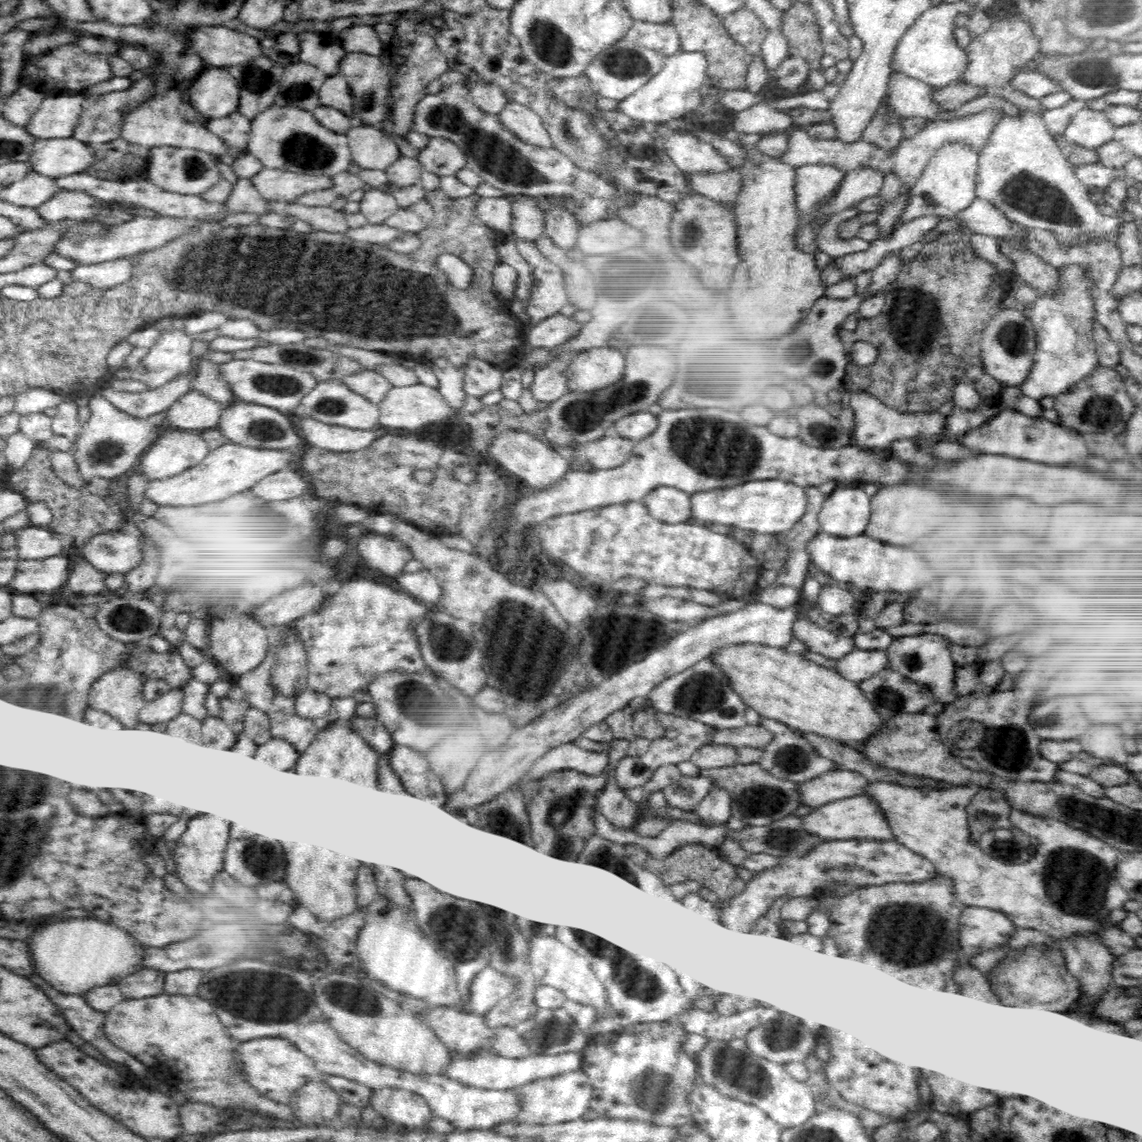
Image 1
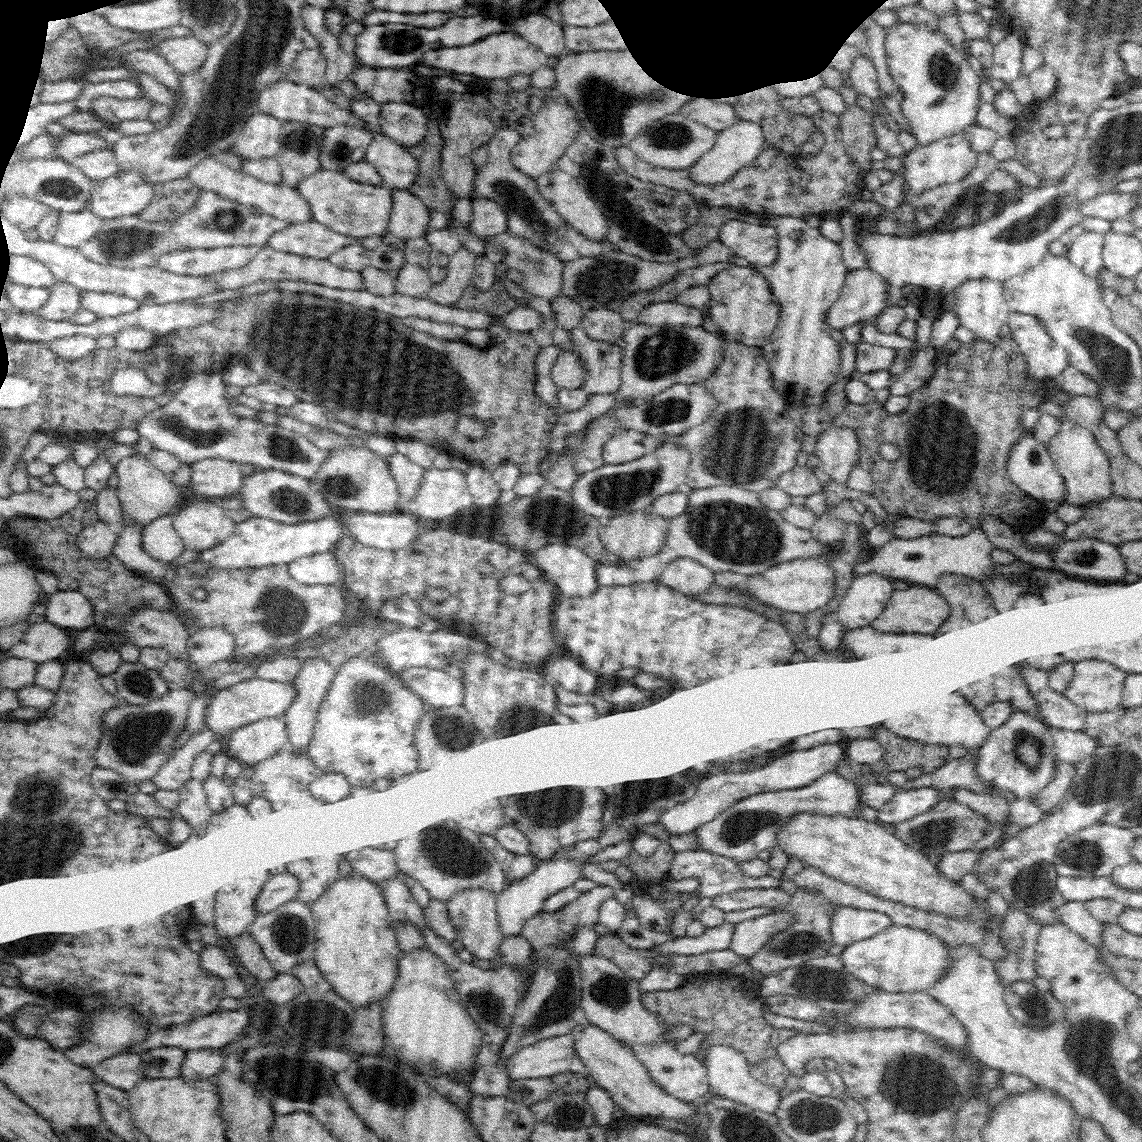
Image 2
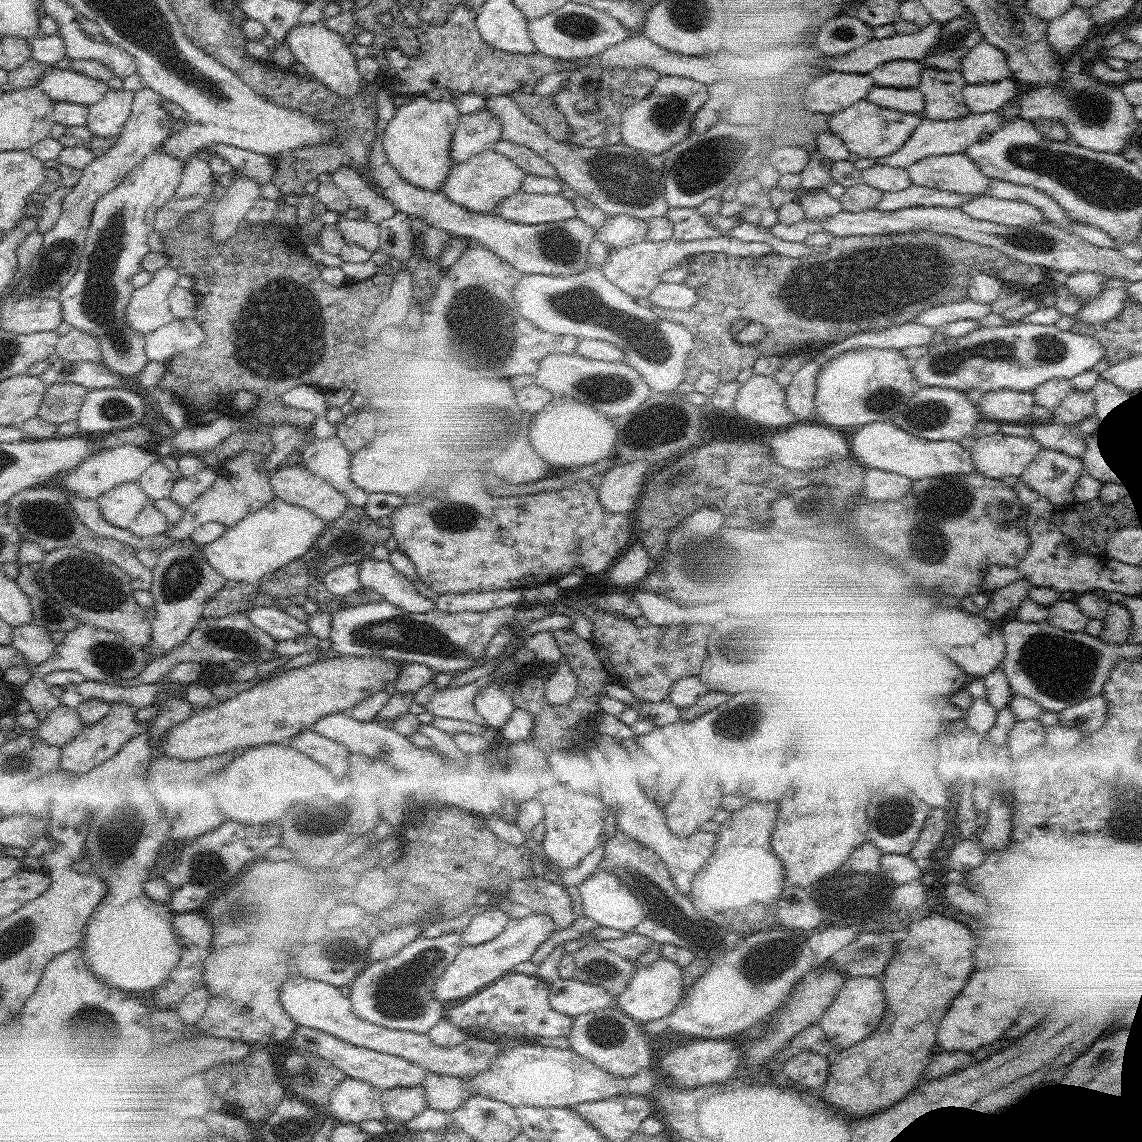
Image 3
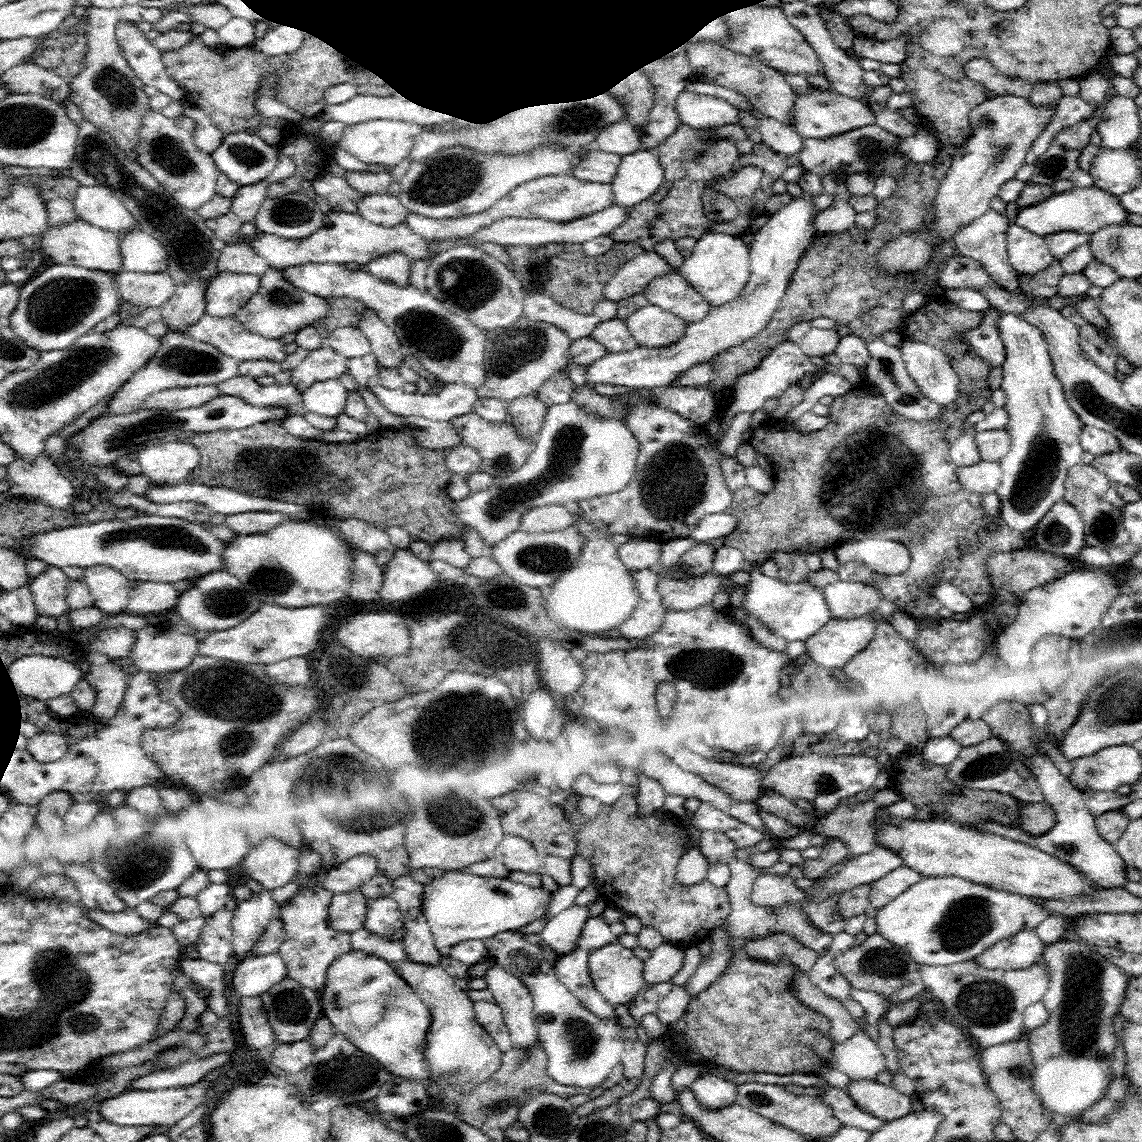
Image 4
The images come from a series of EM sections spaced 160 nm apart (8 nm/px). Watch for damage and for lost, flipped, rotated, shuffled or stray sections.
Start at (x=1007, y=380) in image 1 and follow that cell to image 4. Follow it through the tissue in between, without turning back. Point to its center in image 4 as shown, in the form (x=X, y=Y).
(x=984, y=478)

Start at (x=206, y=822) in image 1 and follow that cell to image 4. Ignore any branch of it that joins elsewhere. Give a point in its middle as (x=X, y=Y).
(x=252, y=917)

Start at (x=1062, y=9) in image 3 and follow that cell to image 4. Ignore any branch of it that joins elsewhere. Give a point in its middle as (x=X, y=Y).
(x=98, y=206)

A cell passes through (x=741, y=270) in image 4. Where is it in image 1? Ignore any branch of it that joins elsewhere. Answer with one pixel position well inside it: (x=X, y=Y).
(x=773, y=287)

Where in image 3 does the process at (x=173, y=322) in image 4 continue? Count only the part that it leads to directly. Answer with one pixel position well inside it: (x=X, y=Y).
(x=943, y=91)

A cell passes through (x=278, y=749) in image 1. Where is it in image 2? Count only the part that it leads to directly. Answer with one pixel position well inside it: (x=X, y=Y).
(x=278, y=890)

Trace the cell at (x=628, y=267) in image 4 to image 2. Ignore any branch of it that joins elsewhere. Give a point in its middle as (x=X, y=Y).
(x=603, y=282)

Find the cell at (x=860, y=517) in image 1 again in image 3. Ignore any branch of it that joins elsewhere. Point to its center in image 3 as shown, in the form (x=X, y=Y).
(x=328, y=460)

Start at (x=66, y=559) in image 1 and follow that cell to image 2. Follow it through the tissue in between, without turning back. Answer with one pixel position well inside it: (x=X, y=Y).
(x=44, y=643)

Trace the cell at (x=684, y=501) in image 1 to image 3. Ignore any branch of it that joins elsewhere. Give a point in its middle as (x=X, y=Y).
(x=517, y=464)

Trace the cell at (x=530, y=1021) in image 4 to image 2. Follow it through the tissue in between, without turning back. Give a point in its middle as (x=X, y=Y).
(x=474, y=913)

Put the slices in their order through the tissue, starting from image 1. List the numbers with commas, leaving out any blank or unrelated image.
1, 2, 3, 4

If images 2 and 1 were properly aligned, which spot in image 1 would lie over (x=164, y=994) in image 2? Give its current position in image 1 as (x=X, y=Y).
(x=135, y=922)

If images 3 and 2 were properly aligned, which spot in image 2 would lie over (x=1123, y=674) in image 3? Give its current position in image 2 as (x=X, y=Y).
(x=71, y=735)

